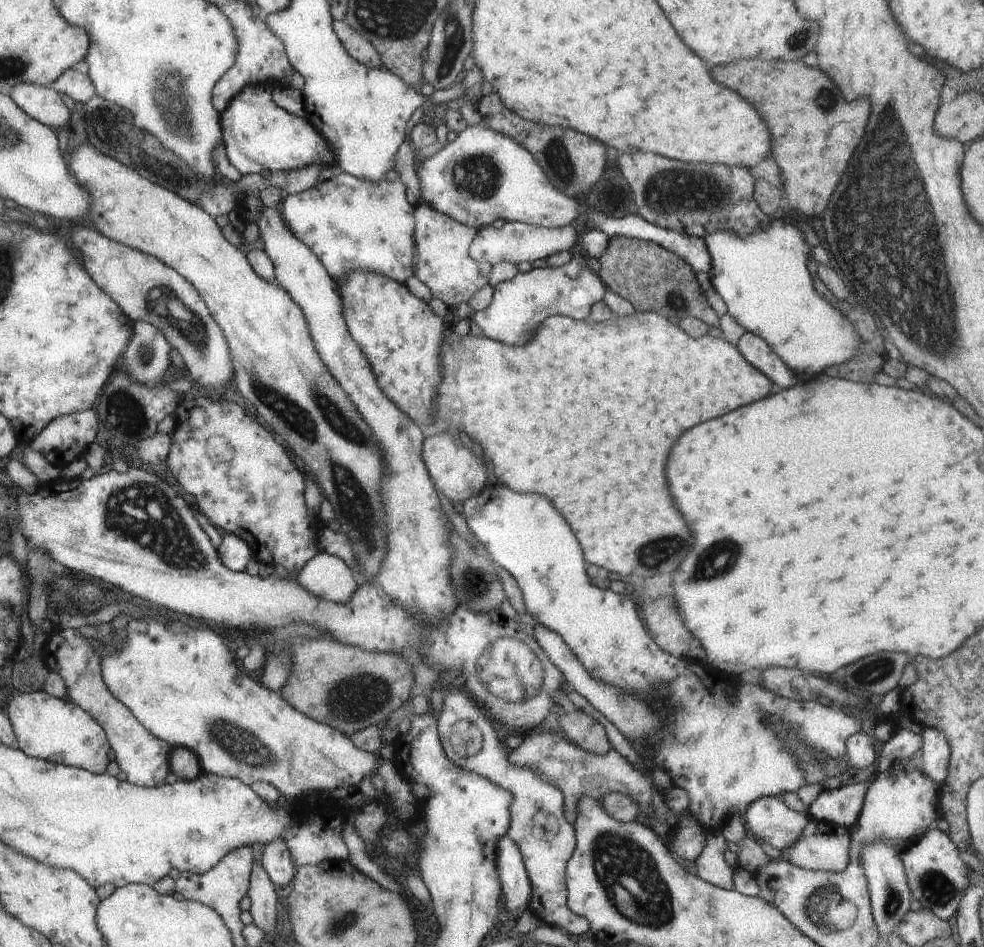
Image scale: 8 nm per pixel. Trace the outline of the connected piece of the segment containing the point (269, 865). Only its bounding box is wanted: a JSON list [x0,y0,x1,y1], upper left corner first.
[259,840,297,886]

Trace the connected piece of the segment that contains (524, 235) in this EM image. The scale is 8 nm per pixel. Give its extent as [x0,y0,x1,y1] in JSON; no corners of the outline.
[469,221,578,265]

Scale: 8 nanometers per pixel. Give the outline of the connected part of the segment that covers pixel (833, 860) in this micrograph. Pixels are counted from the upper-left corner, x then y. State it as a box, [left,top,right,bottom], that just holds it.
[782,817,851,873]

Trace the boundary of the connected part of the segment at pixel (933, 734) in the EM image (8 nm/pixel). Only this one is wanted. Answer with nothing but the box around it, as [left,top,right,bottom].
[921,728,950,784]

